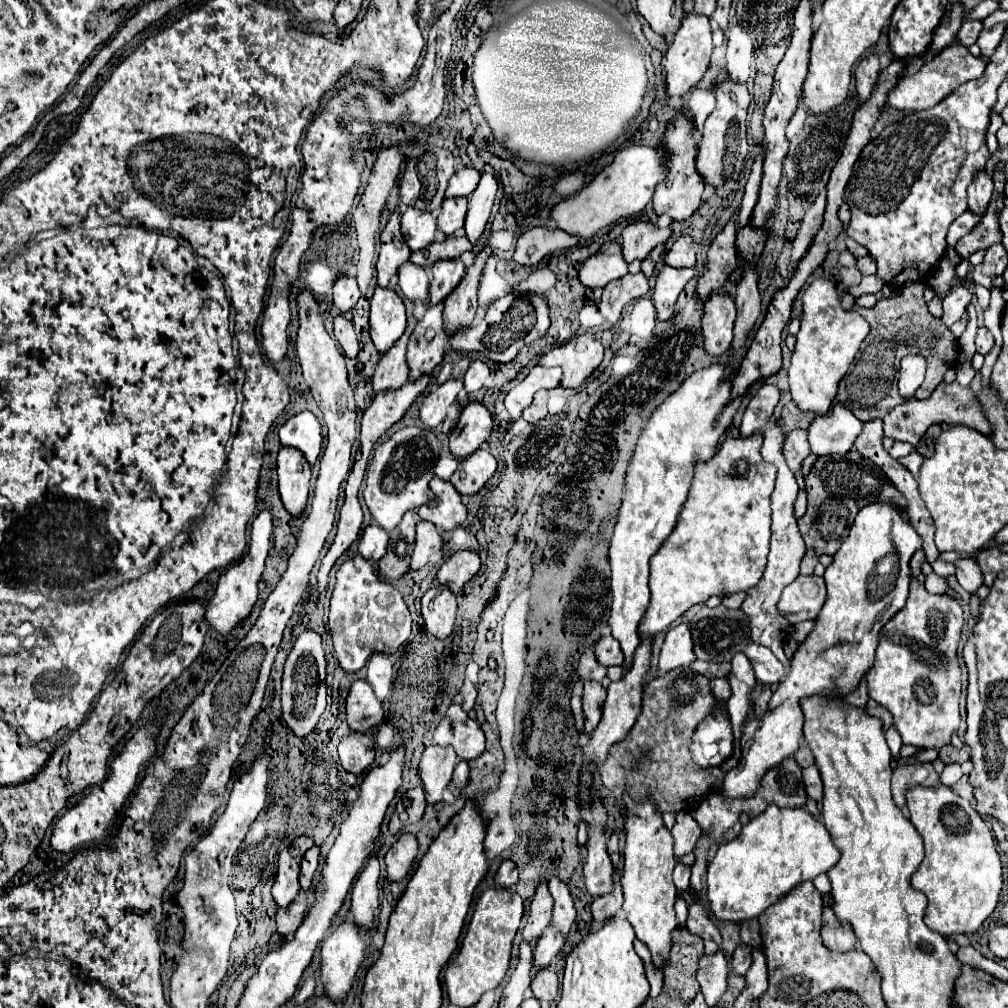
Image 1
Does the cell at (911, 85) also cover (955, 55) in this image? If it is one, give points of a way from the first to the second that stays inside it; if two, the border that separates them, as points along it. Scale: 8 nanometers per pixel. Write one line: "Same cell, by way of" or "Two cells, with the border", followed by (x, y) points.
Same cell, by way of (924, 73)

